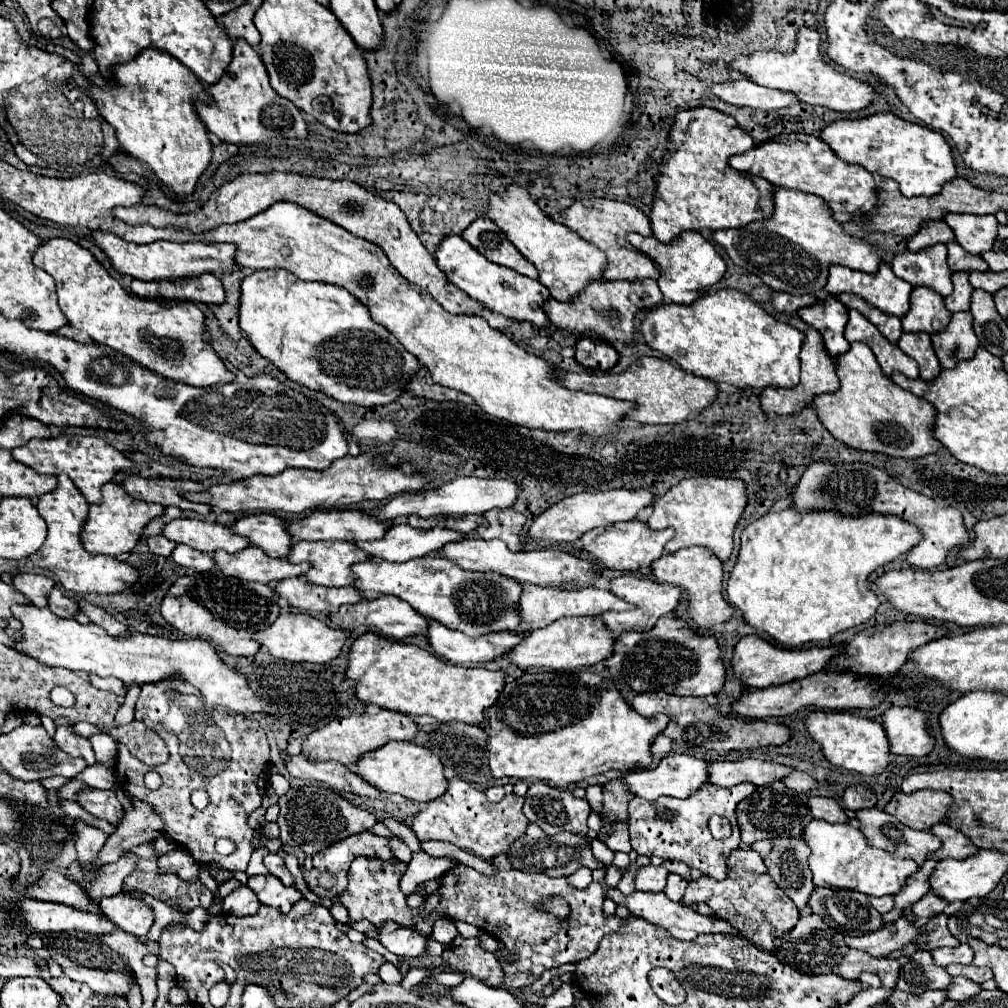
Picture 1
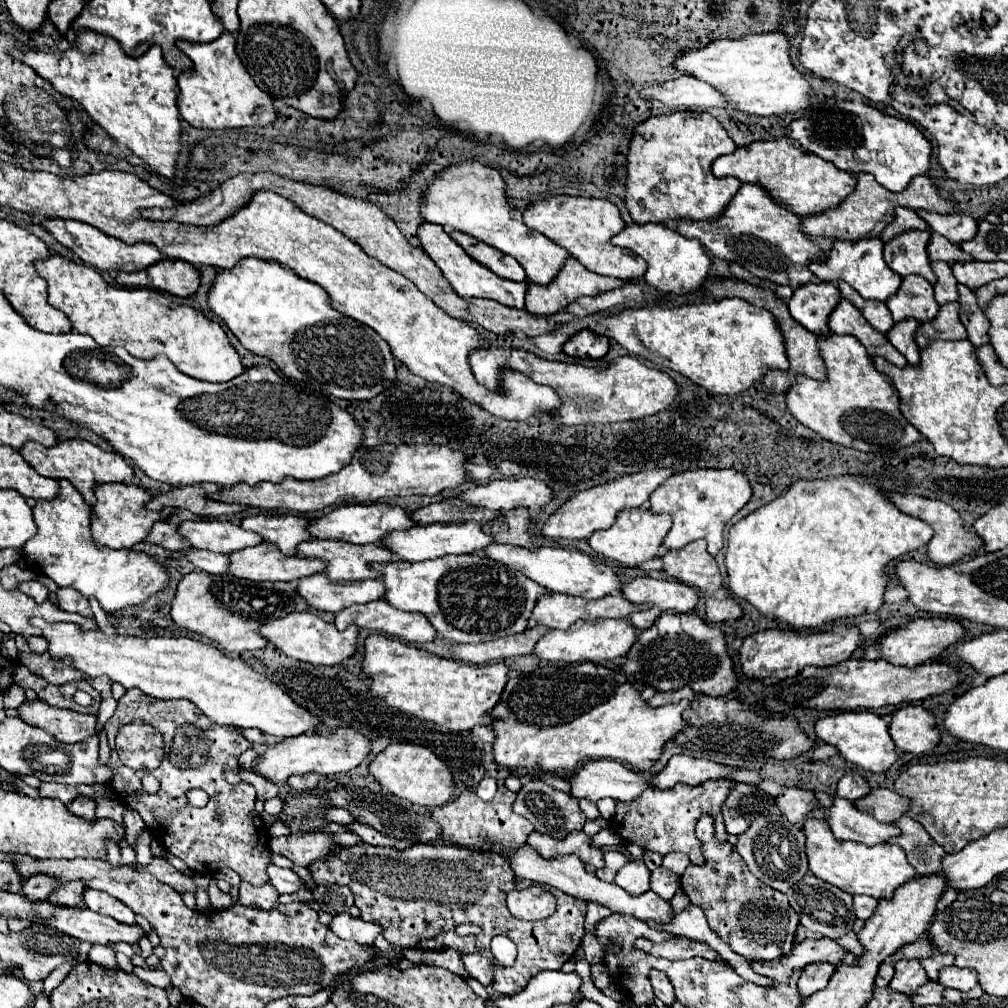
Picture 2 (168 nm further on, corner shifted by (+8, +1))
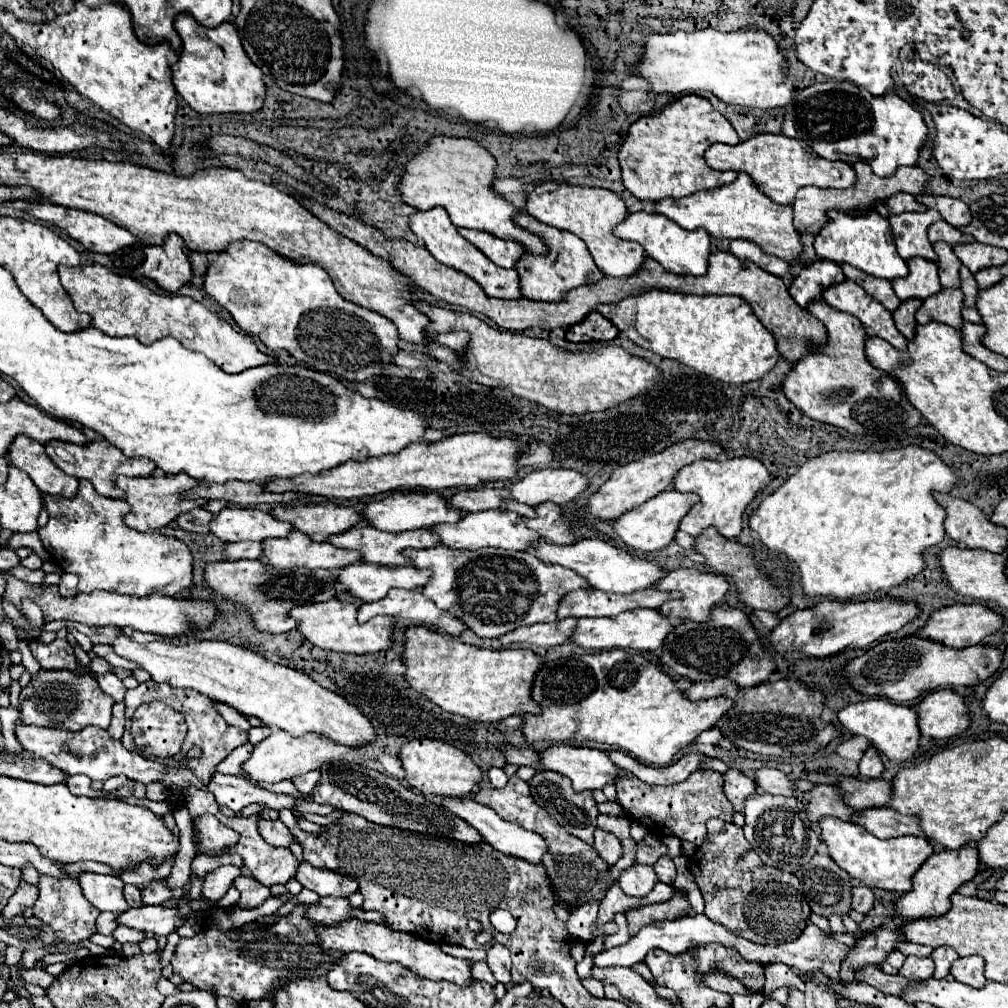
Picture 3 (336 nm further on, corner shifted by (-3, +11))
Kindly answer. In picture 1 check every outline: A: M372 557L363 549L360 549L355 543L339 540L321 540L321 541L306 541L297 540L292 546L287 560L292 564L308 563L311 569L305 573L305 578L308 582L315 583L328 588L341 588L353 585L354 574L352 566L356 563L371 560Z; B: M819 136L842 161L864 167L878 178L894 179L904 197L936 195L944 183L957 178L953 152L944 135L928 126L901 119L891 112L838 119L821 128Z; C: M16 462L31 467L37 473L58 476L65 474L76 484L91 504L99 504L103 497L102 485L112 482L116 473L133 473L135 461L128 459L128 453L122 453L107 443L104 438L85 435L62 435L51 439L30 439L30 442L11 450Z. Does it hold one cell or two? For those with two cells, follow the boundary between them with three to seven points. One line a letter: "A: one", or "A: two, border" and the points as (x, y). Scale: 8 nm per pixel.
A: one
B: one
C: one

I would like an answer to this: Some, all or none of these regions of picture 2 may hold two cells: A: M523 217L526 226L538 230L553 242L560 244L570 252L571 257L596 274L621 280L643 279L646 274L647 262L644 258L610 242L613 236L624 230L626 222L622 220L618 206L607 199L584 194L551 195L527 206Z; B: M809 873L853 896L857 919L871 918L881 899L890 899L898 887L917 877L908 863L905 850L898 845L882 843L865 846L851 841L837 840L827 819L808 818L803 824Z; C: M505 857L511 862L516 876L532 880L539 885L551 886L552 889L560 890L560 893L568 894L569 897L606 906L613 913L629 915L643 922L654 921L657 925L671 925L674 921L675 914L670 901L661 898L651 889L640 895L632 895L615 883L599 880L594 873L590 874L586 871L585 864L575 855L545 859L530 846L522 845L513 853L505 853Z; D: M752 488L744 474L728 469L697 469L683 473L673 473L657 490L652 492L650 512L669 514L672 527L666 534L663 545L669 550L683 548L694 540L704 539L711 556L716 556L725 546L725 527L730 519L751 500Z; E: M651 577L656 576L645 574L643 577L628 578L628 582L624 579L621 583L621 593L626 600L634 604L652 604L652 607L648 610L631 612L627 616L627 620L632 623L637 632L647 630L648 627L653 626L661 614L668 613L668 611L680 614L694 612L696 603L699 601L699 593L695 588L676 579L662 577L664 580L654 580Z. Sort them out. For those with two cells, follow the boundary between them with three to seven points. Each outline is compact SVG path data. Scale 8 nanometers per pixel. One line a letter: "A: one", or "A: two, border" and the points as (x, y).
A: one
B: two, border (853, 896), (855, 894), (867, 894), (875, 897), (878, 901)
C: one
D: one
E: one

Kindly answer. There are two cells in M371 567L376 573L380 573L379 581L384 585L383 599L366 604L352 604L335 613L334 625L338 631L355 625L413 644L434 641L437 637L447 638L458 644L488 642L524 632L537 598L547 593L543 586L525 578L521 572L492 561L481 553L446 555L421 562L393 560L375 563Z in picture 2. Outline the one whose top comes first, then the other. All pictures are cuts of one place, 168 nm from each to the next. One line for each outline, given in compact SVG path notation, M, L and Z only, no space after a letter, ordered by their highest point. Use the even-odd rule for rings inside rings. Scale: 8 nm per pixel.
M481 553L446 555L421 562L393 560L375 563L371 567L376 573L380 573L379 581L384 585L383 599L388 605L397 610L424 615L436 630L437 637L447 638L458 644L488 642L524 632L537 598L547 593L543 586L525 578L521 572L492 561Z
M384 599L368 602L366 604L352 604L348 608L335 613L334 625L338 631L344 631L347 626L355 625L359 628L368 628L372 632L382 633L387 637L407 643L430 642L437 639L437 632L428 622L428 619L420 613L406 612L388 605Z

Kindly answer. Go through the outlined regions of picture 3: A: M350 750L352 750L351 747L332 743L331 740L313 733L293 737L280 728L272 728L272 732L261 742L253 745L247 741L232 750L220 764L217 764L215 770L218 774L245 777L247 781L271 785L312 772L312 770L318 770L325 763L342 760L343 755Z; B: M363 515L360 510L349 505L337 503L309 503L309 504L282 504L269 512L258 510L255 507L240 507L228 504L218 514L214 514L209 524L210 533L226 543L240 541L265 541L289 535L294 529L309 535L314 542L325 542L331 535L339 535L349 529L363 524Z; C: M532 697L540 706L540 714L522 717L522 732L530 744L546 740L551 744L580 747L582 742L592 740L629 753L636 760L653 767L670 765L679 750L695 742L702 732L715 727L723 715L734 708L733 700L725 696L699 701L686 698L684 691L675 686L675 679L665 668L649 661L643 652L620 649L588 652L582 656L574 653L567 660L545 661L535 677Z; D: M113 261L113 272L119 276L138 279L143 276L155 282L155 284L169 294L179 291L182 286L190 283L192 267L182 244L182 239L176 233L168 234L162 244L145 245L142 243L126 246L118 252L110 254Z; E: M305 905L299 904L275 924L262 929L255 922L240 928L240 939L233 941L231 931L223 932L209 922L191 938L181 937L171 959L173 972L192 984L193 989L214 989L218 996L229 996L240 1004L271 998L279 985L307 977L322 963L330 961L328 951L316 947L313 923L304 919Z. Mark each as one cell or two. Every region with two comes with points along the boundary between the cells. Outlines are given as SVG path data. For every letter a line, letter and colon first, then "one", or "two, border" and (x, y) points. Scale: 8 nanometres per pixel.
A: two, border (254, 745), (252, 751), (239, 768), (254, 781)
B: two, border (270, 513), (277, 519), (288, 521), (294, 528)
C: one
D: one
E: one

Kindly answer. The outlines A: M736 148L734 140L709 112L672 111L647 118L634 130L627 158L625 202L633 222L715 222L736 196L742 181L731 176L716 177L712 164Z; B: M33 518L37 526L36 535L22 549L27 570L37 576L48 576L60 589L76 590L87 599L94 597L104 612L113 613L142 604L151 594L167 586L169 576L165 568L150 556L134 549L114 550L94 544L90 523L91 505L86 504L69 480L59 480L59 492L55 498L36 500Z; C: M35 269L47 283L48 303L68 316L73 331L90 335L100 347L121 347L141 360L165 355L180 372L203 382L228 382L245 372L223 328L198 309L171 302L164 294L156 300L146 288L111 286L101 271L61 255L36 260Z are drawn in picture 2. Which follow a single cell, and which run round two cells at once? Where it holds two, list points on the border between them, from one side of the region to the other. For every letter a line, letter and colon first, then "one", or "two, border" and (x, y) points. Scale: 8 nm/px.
A: one
B: one
C: one

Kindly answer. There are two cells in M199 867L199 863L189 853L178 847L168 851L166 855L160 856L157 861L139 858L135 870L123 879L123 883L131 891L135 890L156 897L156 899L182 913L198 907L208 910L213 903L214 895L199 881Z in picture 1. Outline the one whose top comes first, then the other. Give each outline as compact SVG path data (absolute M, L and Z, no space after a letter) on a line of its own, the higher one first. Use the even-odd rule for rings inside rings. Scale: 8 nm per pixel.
M181 847L160 856L157 860L157 867L160 872L176 874L185 881L199 880L199 863L189 853L182 851Z
M139 858L135 870L123 879L131 891L156 897L161 902L179 912L192 911L194 908L209 909L214 895L199 880L185 881L176 874L160 872L157 861Z

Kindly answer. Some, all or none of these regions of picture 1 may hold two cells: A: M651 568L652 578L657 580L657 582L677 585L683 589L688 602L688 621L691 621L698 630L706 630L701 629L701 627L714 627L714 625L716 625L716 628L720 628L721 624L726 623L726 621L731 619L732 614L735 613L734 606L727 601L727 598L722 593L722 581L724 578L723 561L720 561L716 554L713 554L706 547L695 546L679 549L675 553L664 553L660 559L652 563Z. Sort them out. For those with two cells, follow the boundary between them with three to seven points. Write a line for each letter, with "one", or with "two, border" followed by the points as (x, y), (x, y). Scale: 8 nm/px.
A: one

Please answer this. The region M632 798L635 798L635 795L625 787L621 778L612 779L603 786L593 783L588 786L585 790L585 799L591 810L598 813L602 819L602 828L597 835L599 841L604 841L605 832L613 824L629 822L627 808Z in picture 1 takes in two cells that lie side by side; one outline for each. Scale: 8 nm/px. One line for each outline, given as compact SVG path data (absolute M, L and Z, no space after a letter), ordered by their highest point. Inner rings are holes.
M621 778L612 779L603 785L604 809L601 817L601 830L597 835L599 841L604 841L605 832L610 829L613 824L629 822L628 803L635 795L629 791L622 782Z
M592 783L585 790L585 799L590 804L591 810L602 817L604 809L603 786Z

